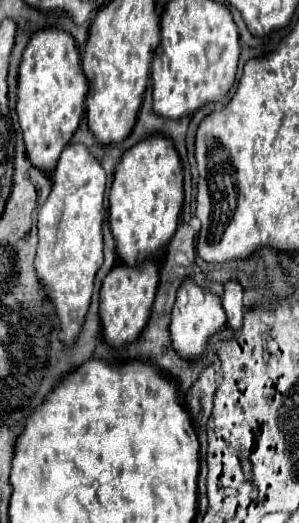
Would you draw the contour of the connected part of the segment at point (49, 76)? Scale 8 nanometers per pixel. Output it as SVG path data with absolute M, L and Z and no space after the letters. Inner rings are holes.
M60 28L38 30L22 54L16 114L24 134L26 156L42 172L50 174L56 170L60 152L68 146L82 120L86 94L88 80L82 72L74 38Z

